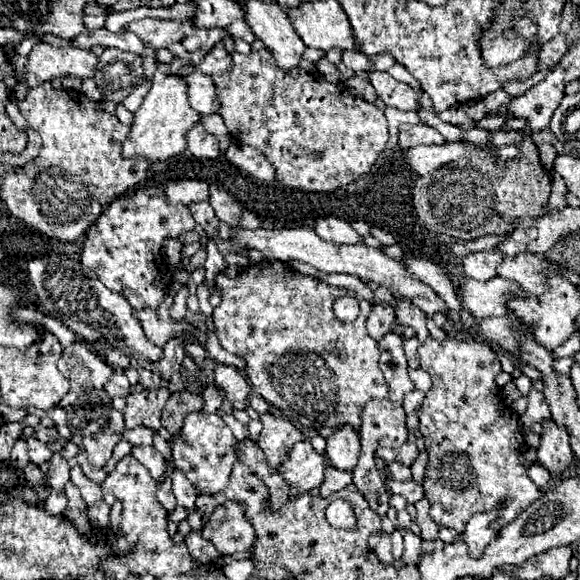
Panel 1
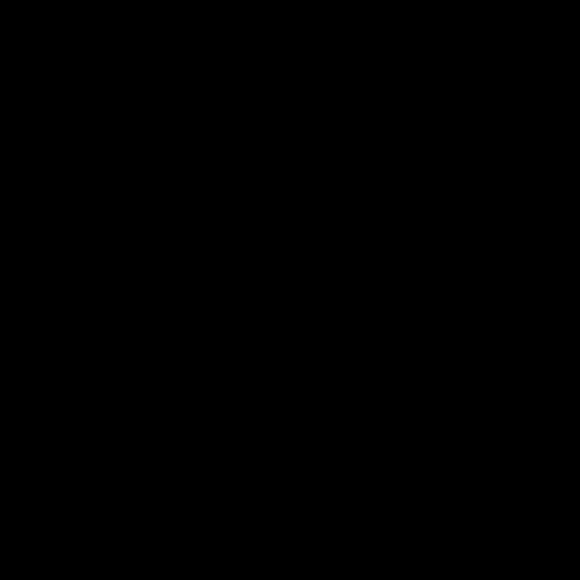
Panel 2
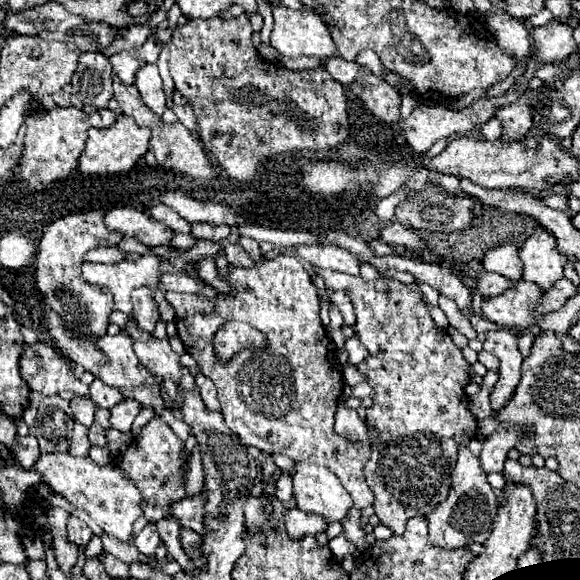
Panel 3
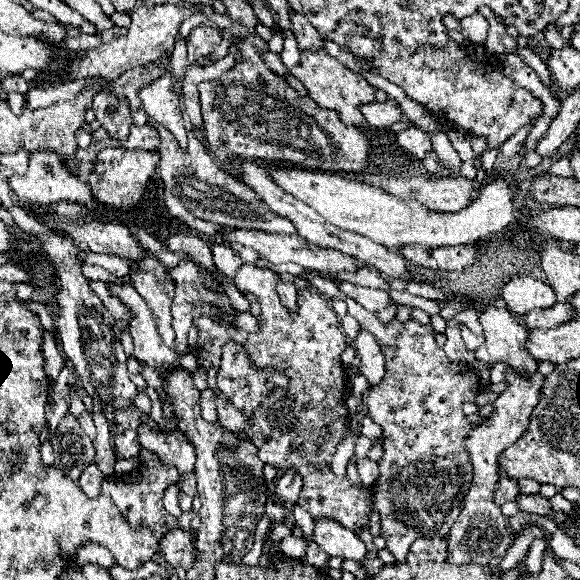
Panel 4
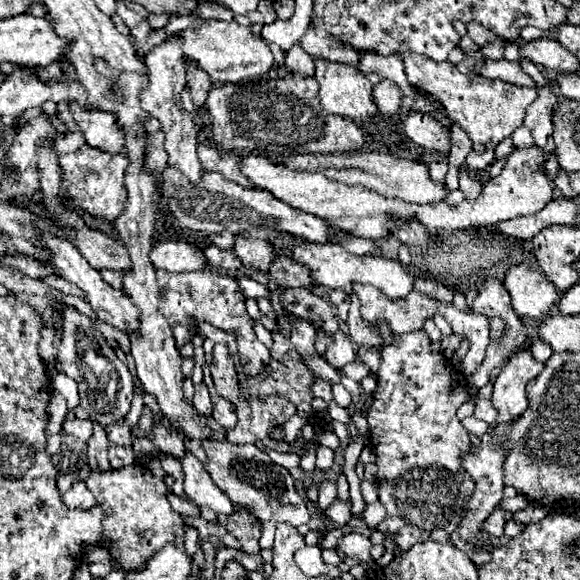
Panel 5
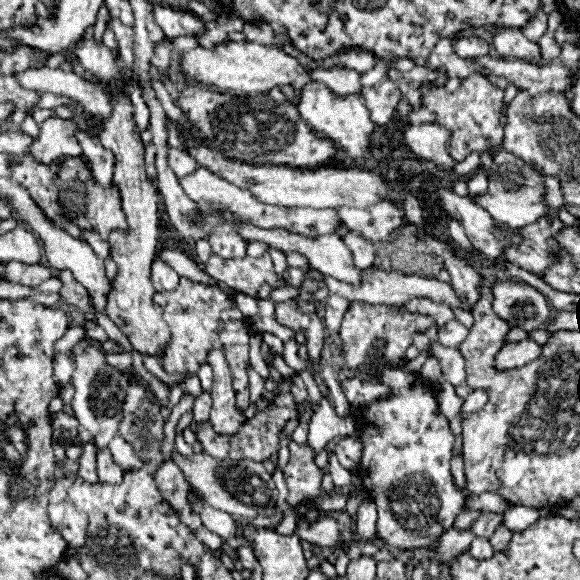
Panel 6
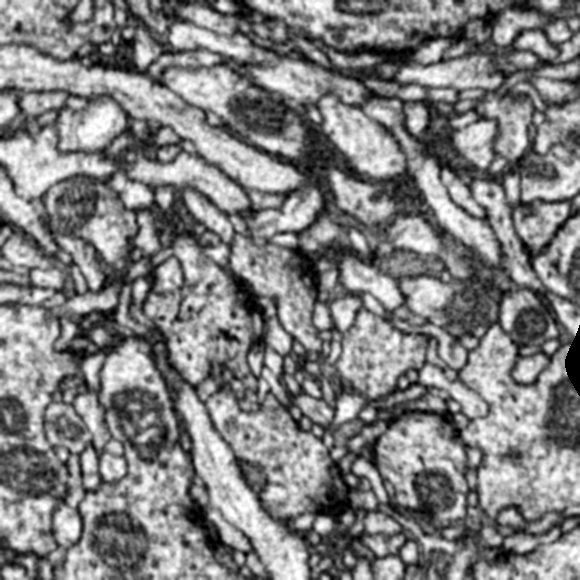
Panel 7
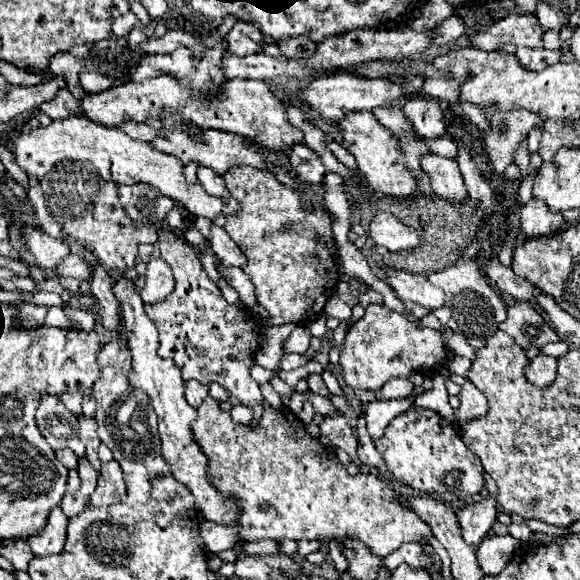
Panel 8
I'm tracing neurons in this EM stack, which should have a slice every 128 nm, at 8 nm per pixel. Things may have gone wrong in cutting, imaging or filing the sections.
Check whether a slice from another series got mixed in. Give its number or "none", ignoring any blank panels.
none

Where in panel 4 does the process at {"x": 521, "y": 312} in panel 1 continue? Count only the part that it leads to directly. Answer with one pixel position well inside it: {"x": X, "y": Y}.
{"x": 565, "y": 270}

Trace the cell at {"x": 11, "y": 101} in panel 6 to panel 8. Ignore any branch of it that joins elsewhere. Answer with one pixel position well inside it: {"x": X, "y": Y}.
{"x": 65, "y": 104}

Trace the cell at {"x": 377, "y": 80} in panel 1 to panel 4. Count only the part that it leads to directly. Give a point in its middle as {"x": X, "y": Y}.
{"x": 414, "y": 141}

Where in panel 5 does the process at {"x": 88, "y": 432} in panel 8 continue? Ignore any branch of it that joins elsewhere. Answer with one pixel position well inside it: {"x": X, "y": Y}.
{"x": 106, "y": 386}

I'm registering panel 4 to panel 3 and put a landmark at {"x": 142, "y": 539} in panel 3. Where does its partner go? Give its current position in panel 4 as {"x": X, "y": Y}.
{"x": 154, "y": 562}

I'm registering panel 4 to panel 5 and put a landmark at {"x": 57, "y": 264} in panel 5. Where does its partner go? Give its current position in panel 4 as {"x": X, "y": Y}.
{"x": 77, "y": 258}

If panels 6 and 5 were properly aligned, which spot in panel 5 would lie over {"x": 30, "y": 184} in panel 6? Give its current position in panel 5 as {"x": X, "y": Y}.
{"x": 13, "y": 179}

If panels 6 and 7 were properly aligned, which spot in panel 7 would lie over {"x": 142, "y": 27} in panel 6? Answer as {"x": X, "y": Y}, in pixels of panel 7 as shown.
{"x": 152, "y": 14}

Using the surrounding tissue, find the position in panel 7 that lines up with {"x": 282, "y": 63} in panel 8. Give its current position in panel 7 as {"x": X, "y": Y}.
{"x": 284, "y": 60}

